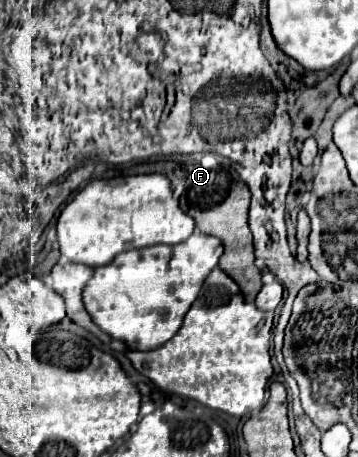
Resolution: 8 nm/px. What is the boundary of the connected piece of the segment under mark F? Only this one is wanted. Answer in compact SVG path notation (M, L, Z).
M201 151L201 153L179 153L169 157L155 157L155 161L145 163L147 171L161 171L173 179L173 189L179 189L179 205L181 209L193 217L197 229L205 235L219 237L225 245L225 253L219 261L219 267L241 287L247 303L253 303L257 293L261 291L261 271L255 267L253 257L253 237L247 225L249 201L251 193L239 179L237 171L233 169L233 161L215 153L215 151Z

